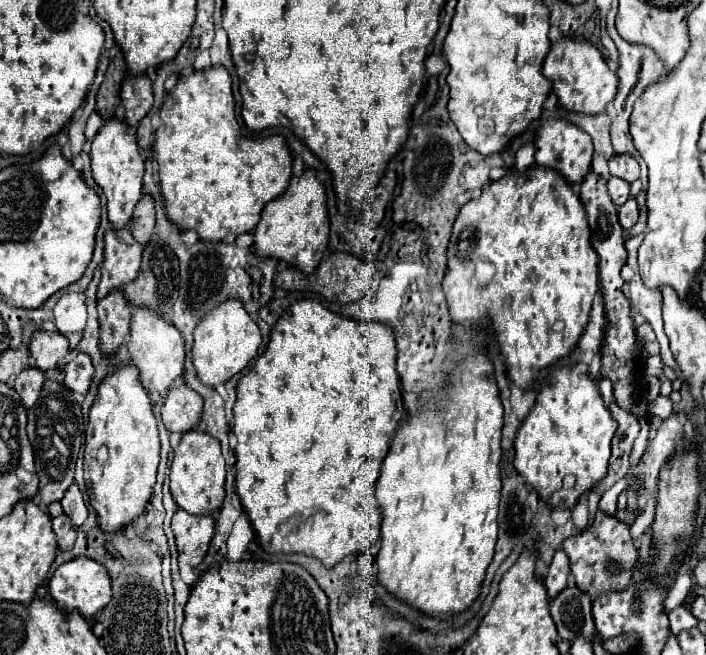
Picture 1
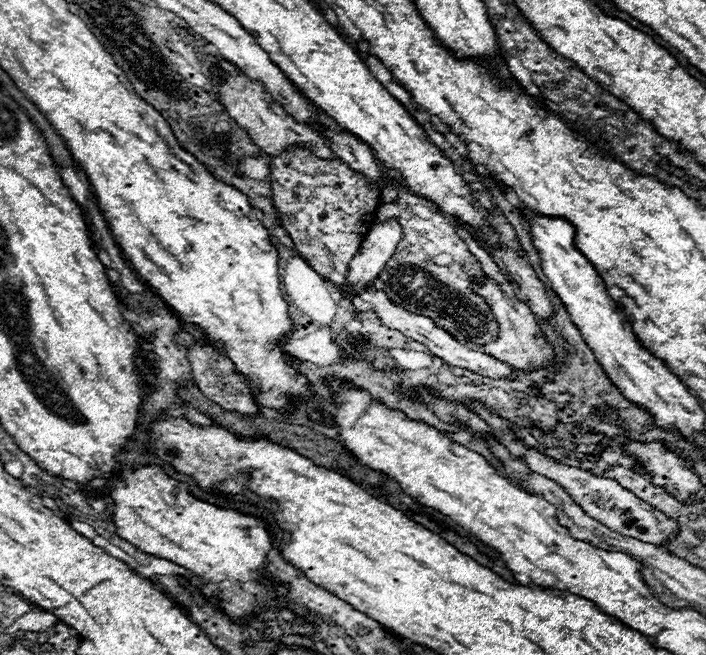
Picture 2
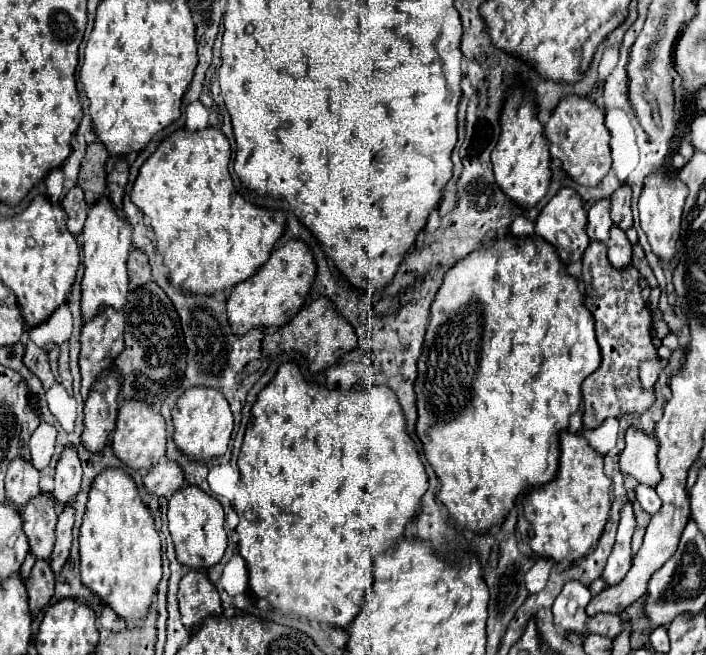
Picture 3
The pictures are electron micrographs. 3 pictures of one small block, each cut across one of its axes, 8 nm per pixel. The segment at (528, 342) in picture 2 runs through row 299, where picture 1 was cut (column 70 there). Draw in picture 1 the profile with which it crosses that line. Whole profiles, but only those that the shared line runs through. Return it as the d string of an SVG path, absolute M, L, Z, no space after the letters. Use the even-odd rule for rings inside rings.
M72 482L70 488L66 490L62 498L62 508L64 508L64 514L68 514L76 526L80 526L88 518L88 510L84 506L84 500L76 482Z

